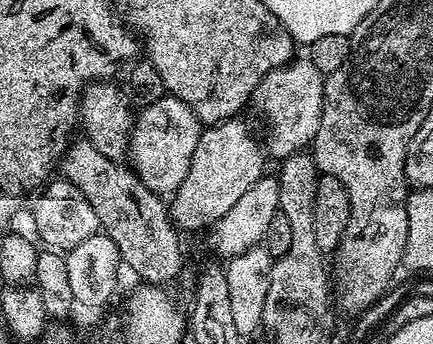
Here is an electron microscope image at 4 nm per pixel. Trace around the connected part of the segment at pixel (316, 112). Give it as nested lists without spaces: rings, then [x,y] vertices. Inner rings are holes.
[[[306,56],[293,57],[291,62],[262,76],[262,80],[254,88],[250,102],[253,107],[256,105],[257,112],[268,125],[266,150],[271,157],[273,154],[276,160],[283,160],[311,147],[318,132],[318,124],[322,120],[324,80],[325,75],[320,74]]]

